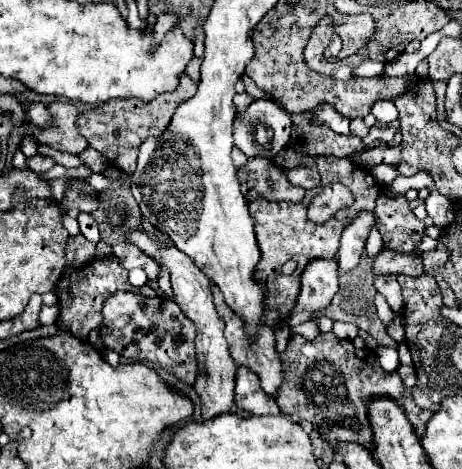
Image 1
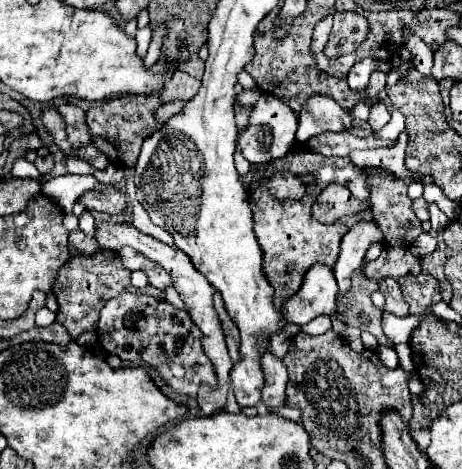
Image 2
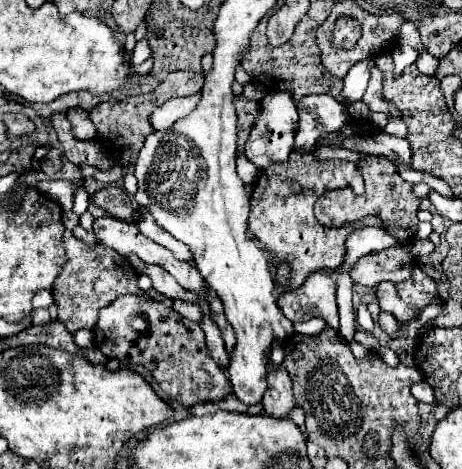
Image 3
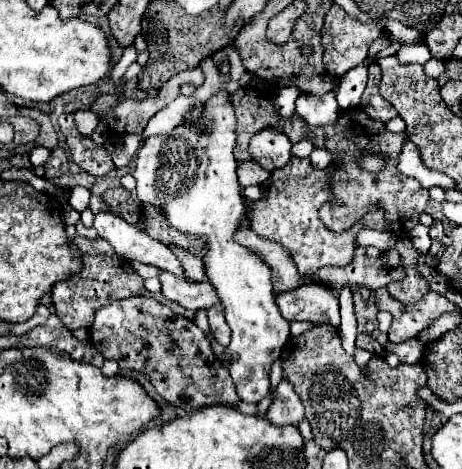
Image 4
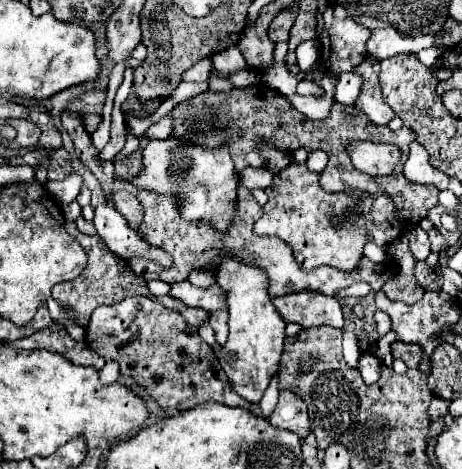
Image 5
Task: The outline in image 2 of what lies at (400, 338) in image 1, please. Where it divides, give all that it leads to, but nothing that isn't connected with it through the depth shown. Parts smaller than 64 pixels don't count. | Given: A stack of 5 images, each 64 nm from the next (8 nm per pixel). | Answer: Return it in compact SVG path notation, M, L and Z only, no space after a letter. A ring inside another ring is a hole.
M388 312L382 314L382 330L394 344L408 342L412 338L412 332L420 326L420 322L422 322L422 316L400 318L400 316L394 316Z

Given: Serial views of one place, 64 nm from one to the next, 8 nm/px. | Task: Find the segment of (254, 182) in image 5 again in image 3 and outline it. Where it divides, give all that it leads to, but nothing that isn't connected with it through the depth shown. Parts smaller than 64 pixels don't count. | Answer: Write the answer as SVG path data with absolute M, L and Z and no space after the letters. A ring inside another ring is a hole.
M238 156L236 164L238 164L238 176L242 178L244 184L254 184L258 180L258 176L262 174L246 156Z

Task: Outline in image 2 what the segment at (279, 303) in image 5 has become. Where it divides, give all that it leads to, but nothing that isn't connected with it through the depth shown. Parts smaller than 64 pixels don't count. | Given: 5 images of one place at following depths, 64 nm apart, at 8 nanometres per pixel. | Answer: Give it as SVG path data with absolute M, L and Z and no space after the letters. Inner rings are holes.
M316 264L306 272L302 288L296 292L296 296L290 296L284 302L284 318L292 324L302 326L308 324L312 318L324 314L332 318L332 328L342 338L348 341L360 338L359 328L340 324L340 320L336 318L336 294L338 294L338 286L332 268L324 264Z

